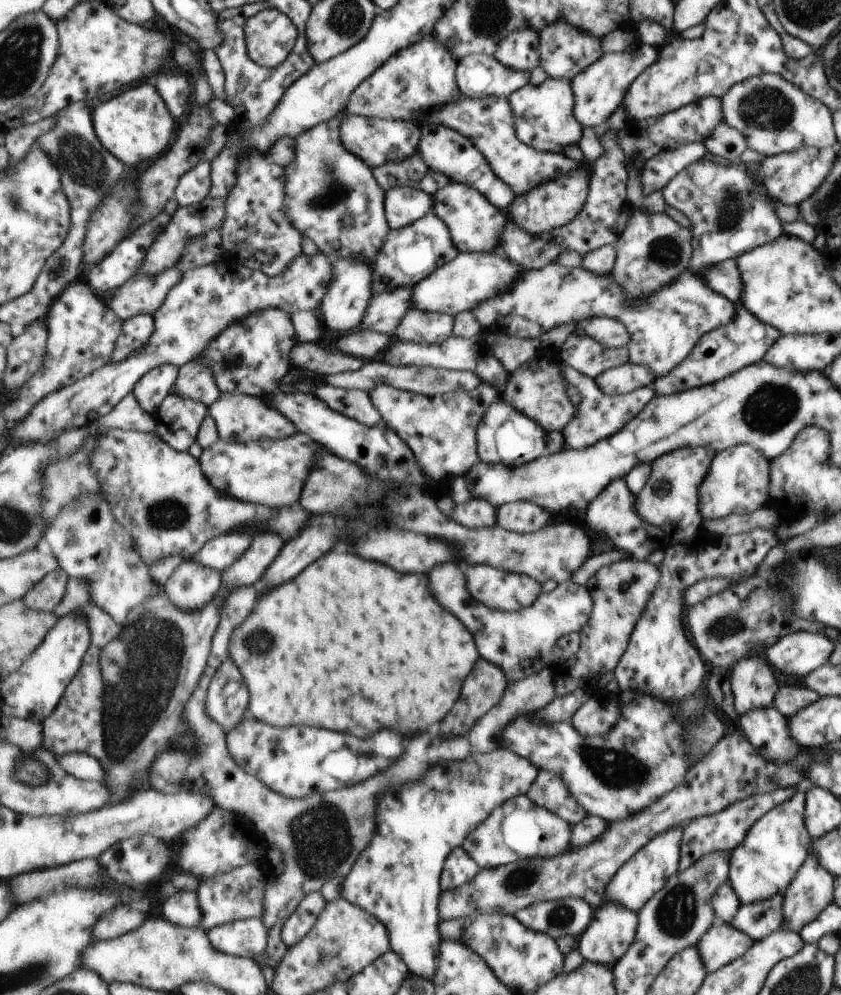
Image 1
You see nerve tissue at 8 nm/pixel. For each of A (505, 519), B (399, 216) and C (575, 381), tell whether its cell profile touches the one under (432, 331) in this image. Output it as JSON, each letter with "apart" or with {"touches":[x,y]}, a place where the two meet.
{"A":"apart","B":"apart","C":"apart"}

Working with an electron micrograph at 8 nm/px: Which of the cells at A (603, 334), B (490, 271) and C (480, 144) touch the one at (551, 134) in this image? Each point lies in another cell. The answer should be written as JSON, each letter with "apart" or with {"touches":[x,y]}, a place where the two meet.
{"A":"apart","B":"apart","C":{"touches":[521,140]}}

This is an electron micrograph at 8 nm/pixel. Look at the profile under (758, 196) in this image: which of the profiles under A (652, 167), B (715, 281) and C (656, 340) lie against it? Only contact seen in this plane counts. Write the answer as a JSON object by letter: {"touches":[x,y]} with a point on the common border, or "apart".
{"A":{"touches":[680,171]},"B":{"touches":[712,265]},"C":{"touches":[694,275]}}

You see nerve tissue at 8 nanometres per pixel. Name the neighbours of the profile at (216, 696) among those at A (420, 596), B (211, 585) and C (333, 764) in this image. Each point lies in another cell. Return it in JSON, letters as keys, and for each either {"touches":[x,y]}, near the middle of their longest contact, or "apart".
{"A":{"touches":[245,682]},"B":"apart","C":{"touches":[237,724]}}

